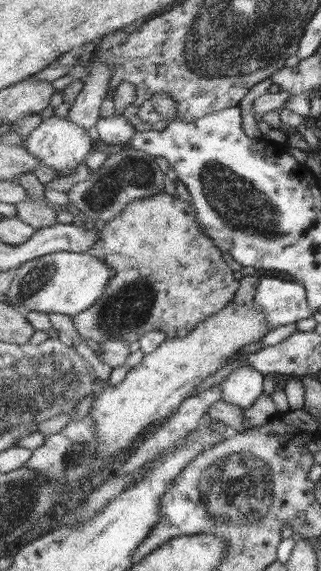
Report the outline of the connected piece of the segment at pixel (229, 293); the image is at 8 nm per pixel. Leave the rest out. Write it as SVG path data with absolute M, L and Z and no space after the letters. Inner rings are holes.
M163 192L131 202L121 216L107 224L102 234L103 240L91 245L89 254L107 262L116 276L111 279L105 296L97 305L73 316L87 341L100 345L117 338L133 343L155 330L167 332L170 339L186 338L199 324L228 308L241 288L241 280L237 280L235 270L231 270L231 264L225 260L222 248L202 232L194 205L181 200L178 195Z

